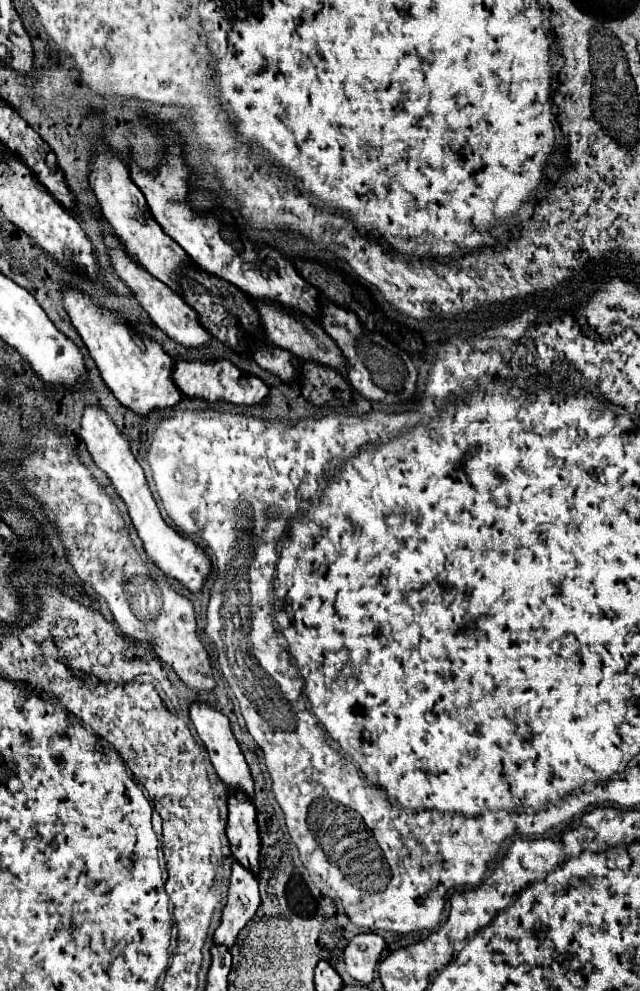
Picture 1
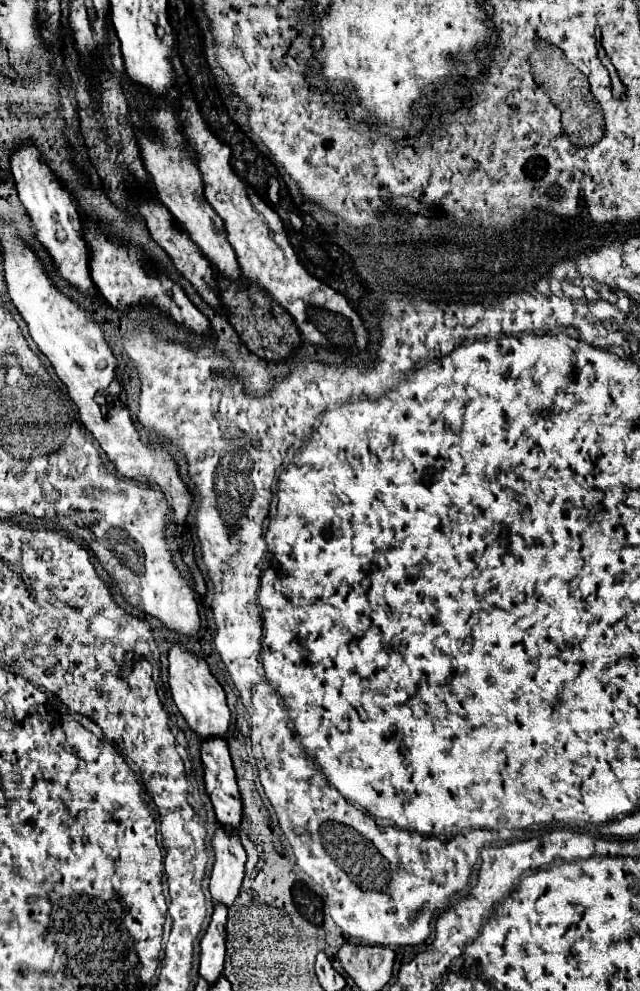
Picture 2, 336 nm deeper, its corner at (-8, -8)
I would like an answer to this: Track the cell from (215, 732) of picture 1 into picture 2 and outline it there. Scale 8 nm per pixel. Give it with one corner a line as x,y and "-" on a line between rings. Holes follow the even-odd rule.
172,644
168,648
168,662
170,662
170,690
172,698
186,718
190,728
200,734
200,738
210,736
226,736
230,724
230,710
226,706
226,694
220,682
212,676
206,660
196,656
194,652
186,650
182,644

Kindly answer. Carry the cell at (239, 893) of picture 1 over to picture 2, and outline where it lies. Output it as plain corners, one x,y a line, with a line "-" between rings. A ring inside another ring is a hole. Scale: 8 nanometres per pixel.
216,824
212,850
214,850
214,868
210,876
210,894
214,902
230,906
240,894
240,884
244,880
246,852
238,840
236,830
226,832
222,824

